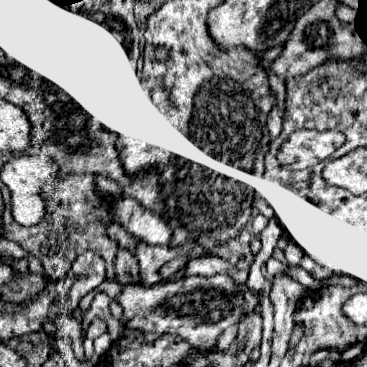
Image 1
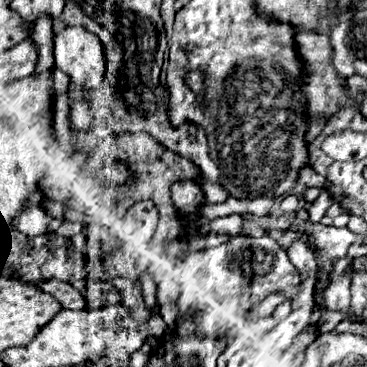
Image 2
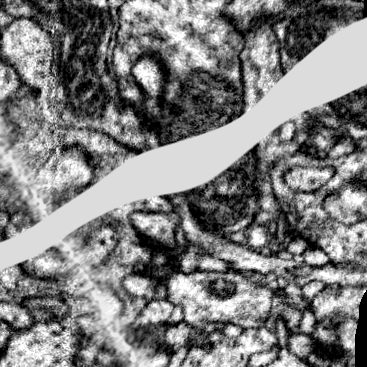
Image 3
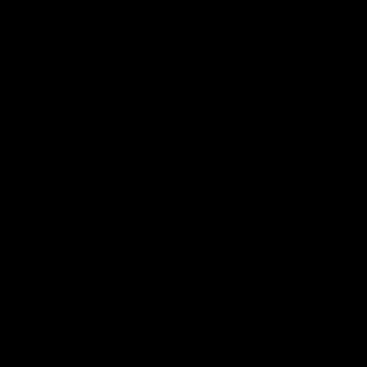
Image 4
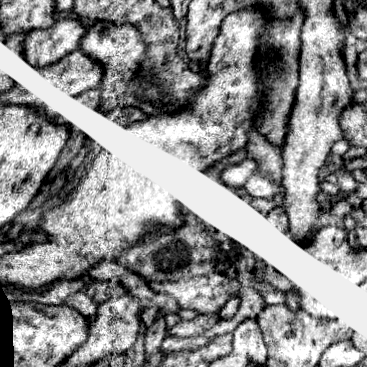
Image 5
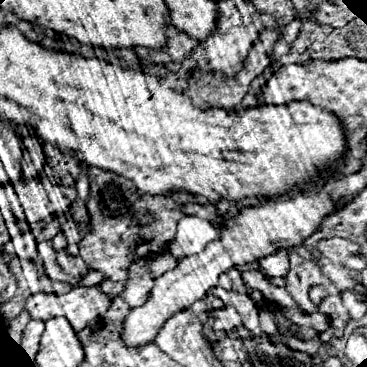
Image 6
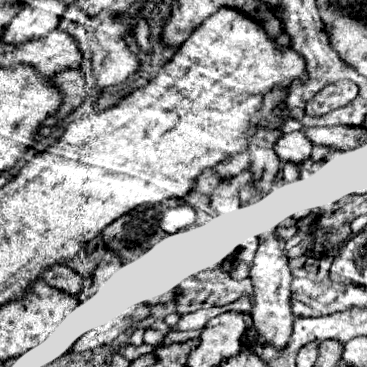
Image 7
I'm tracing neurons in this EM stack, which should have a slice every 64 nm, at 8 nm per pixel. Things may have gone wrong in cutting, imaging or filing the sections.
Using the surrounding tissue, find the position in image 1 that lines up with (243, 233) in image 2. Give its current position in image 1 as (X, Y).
(200, 270)

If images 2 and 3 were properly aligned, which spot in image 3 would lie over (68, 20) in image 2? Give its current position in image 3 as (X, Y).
(9, 15)

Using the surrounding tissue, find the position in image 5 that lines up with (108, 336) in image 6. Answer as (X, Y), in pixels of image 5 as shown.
(285, 339)

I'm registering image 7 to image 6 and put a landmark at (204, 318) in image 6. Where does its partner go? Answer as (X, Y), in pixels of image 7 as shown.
(303, 268)

